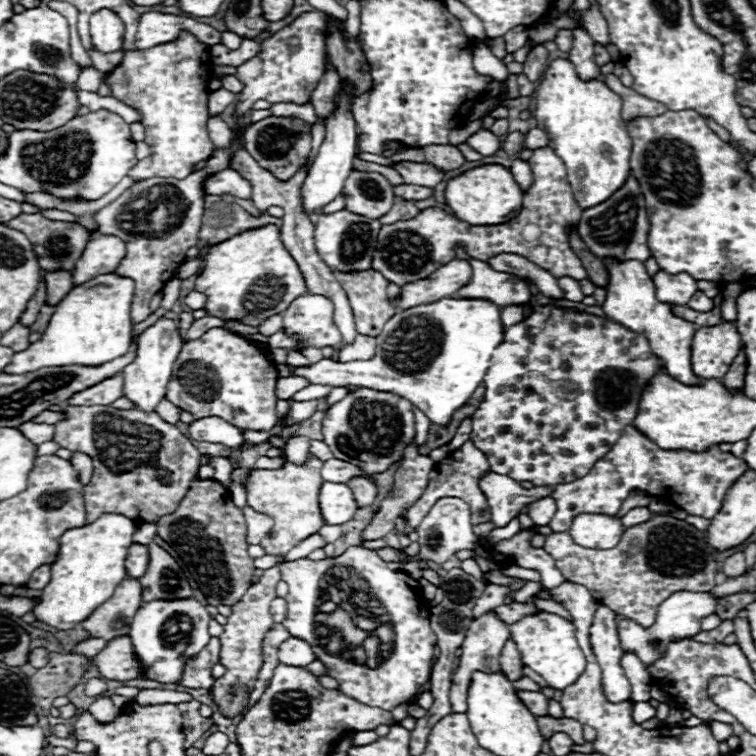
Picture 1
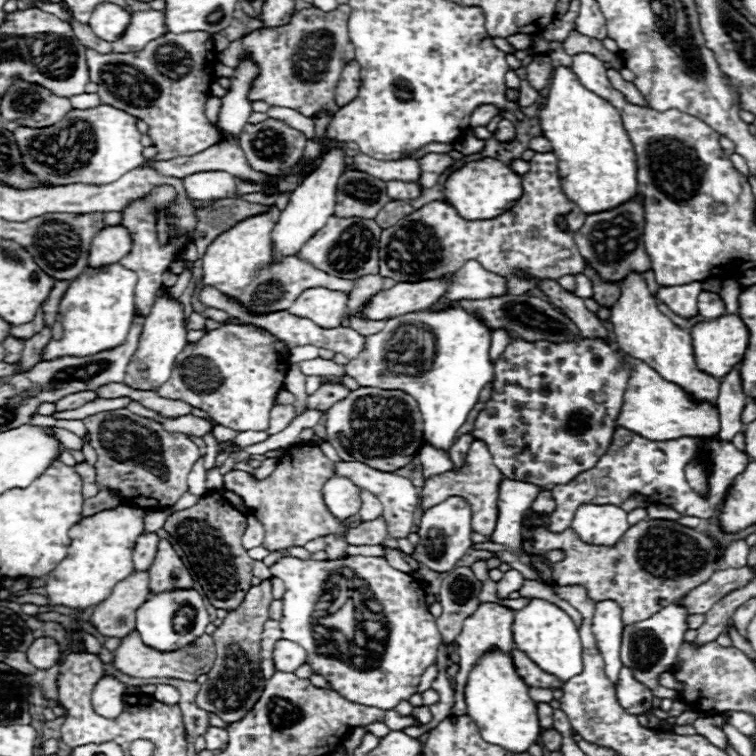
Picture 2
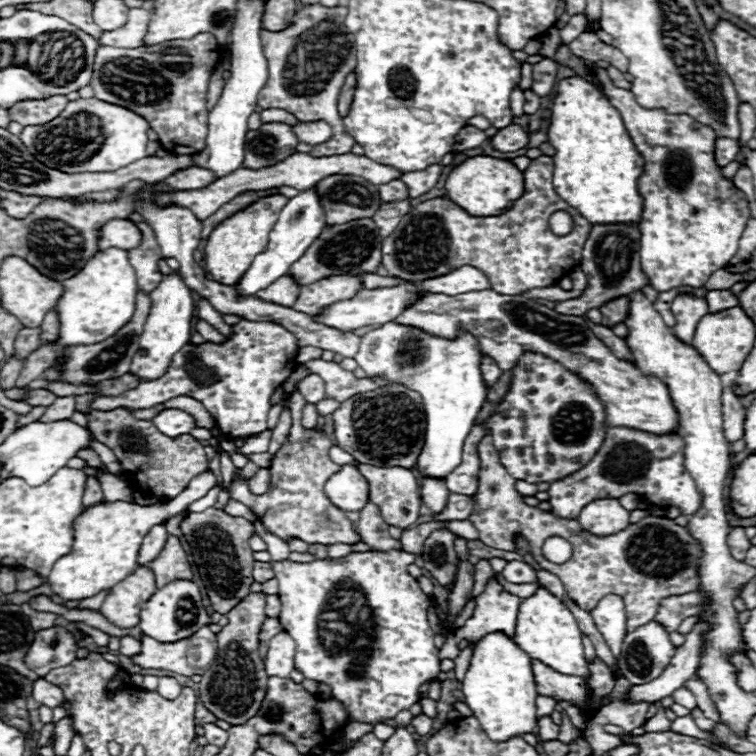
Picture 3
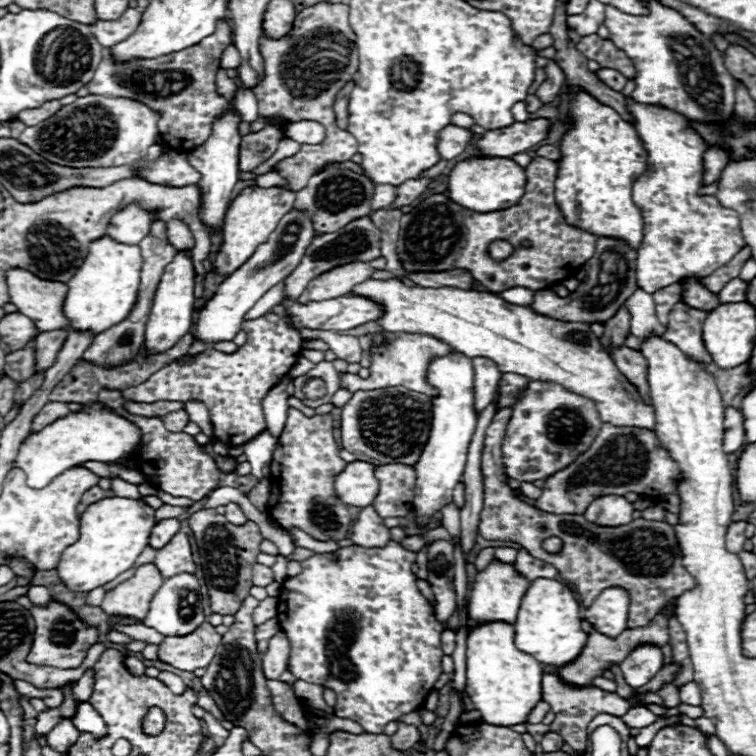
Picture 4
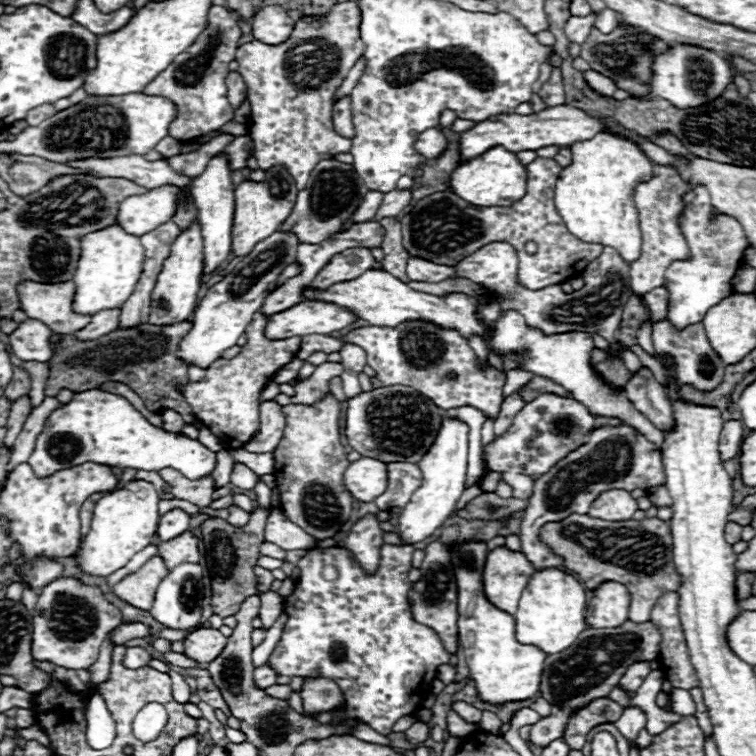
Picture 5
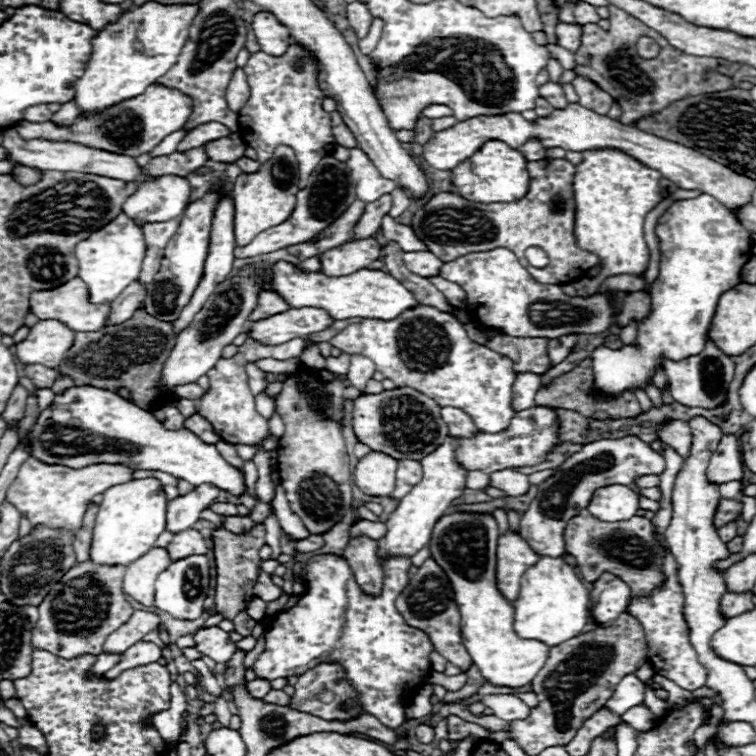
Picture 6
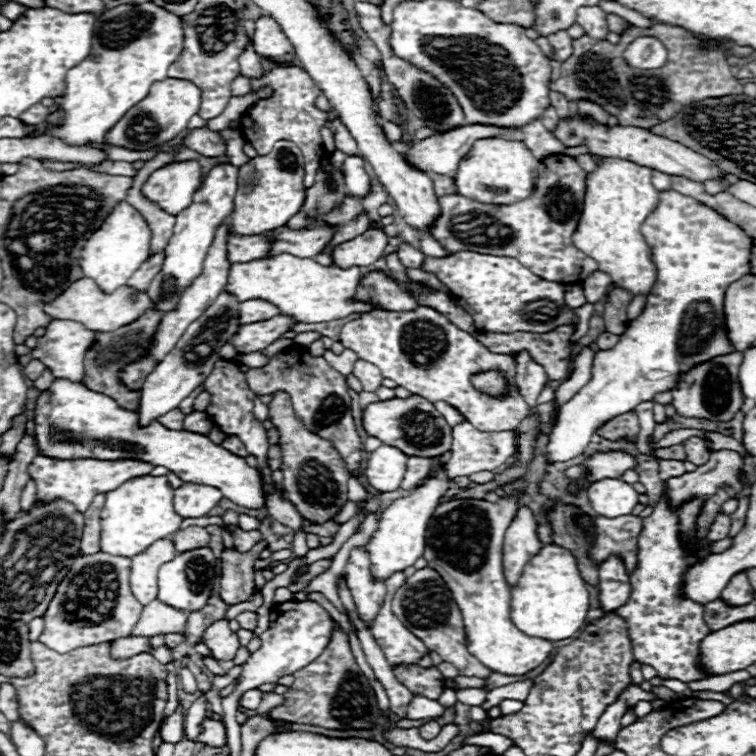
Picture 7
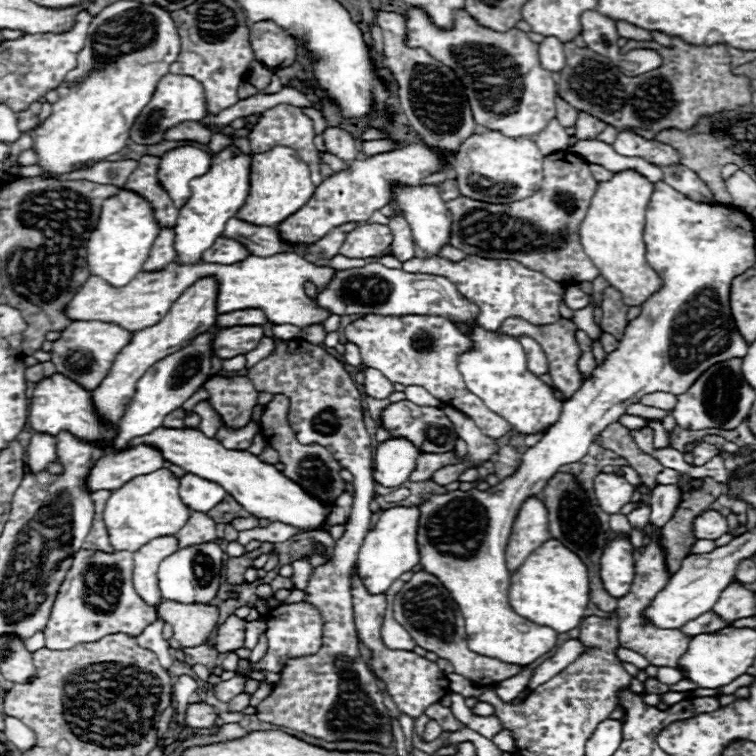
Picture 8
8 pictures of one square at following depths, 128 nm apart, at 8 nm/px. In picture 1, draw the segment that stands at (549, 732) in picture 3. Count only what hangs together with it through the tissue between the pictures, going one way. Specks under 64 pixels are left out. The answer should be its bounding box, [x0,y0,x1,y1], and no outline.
[516,690,548,716]

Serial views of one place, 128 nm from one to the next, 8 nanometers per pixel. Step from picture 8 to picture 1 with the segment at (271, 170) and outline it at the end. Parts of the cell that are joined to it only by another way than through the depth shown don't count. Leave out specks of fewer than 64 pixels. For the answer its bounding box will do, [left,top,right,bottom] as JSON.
[194,226,306,326]

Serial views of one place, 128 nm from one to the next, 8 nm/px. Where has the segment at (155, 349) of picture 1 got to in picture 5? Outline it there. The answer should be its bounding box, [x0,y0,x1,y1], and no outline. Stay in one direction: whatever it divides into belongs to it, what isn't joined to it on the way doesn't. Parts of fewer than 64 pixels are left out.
[150,220,204,326]

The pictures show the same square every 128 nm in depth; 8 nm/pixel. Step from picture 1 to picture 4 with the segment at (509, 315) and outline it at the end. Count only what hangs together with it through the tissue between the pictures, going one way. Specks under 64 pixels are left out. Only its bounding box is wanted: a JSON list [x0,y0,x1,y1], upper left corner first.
[474,358,500,414]

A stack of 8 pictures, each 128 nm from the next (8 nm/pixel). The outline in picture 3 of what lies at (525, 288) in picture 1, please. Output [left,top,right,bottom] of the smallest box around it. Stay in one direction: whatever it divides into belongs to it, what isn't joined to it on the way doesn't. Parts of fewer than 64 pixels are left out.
[420,266,490,296]

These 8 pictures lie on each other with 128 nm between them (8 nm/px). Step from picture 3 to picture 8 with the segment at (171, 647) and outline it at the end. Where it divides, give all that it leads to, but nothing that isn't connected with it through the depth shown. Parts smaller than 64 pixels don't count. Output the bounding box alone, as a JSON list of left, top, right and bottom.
[216,616,246,652]

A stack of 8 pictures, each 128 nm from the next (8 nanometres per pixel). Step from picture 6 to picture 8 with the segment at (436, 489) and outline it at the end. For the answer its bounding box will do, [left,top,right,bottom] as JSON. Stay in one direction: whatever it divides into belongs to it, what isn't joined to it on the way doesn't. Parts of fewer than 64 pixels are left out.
[358,506,420,594]

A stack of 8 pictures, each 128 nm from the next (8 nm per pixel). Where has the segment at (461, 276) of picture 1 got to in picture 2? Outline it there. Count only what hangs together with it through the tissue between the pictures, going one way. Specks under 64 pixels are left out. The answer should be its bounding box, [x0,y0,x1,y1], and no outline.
[364,276,446,320]

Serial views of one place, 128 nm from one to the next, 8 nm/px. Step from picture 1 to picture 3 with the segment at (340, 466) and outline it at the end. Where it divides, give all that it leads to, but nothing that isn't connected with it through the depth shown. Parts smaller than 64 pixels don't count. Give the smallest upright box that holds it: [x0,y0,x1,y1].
[356,464,422,530]

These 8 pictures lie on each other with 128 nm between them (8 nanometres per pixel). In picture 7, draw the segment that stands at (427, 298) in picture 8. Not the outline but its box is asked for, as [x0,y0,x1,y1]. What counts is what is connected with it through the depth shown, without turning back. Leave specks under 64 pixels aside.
[356,272,418,310]

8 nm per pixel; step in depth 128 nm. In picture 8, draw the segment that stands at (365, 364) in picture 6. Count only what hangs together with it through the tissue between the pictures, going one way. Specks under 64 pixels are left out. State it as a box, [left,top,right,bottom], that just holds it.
[364,368,394,398]

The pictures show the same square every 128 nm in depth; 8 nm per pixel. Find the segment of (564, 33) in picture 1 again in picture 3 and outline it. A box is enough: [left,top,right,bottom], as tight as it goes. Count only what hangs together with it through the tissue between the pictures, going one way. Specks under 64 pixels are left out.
[568,32,628,72]

